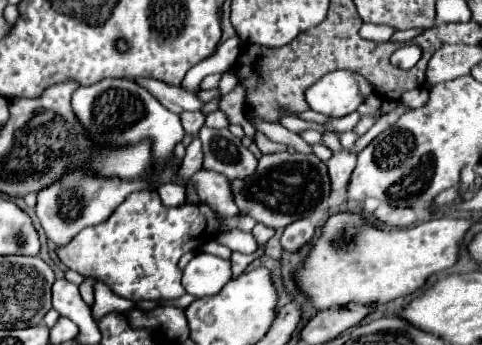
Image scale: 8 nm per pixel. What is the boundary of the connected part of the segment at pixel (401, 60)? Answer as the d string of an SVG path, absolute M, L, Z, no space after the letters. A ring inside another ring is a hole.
M406 45L406 47L400 47L392 57L390 57L390 63L398 69L412 69L422 57L422 49L416 47L416 45Z

